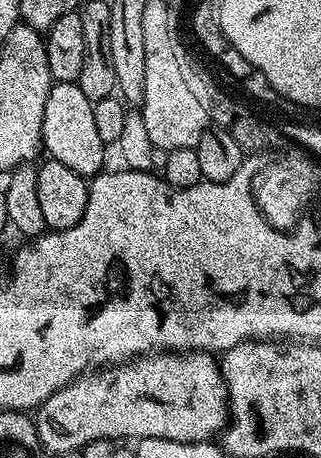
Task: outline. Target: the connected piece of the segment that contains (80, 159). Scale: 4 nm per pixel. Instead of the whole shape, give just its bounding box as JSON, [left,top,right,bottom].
[43,83,107,177]

